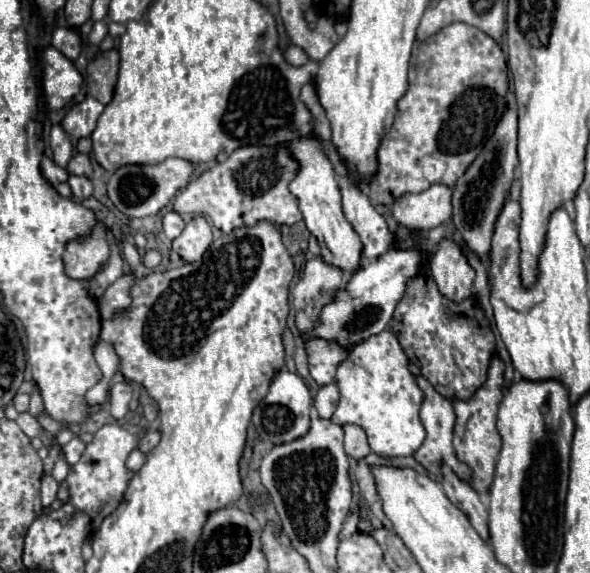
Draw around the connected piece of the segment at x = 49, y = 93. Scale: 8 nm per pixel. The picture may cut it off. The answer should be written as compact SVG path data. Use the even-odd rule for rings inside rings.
M56 48L44 50L44 96L50 110L64 108L82 86L82 76Z

